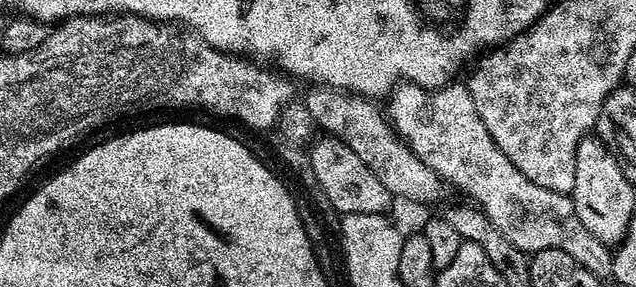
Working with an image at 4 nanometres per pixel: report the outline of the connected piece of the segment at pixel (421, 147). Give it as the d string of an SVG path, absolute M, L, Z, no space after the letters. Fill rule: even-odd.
M409 81L390 92L390 104L384 107L389 122L399 136L402 136L411 150L415 152L427 166L435 171L440 179L455 183L462 191L471 195L473 202L482 208L482 211L512 241L520 250L533 253L543 251L549 247L564 249L570 257L576 257L587 269L592 267L606 267L606 255L611 248L600 241L591 231L586 229L579 219L574 216L574 201L567 192L544 189L544 185L536 185L536 181L528 181L508 157L504 157L502 150L492 141L488 129L484 129L484 121L480 121L480 113L476 113L476 101L472 101L469 86L451 81L444 87L431 90L417 86Z

